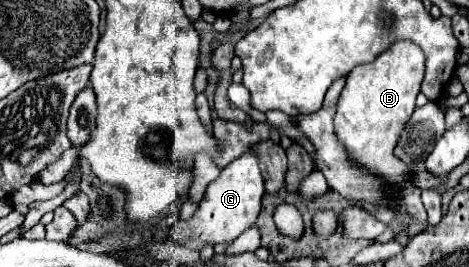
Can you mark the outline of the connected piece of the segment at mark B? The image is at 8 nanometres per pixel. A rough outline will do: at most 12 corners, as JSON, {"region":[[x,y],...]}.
{"region":[[391,43],[355,67],[337,103],[339,141],[407,193],[393,147],[415,111],[425,55]]}

